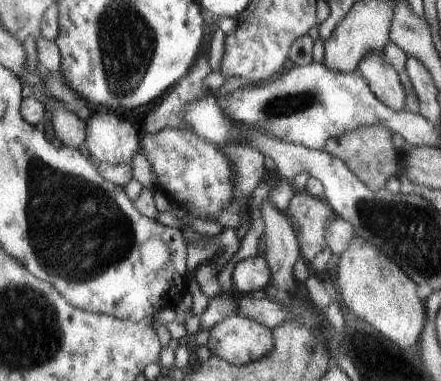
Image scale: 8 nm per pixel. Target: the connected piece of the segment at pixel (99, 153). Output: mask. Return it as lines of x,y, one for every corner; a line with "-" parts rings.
101,110
90,116
86,151
94,160
103,163
134,163
143,152
142,134
133,122
117,114

